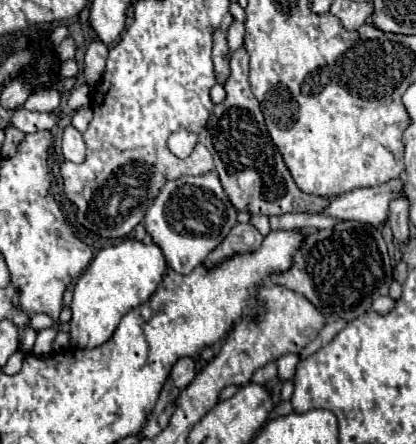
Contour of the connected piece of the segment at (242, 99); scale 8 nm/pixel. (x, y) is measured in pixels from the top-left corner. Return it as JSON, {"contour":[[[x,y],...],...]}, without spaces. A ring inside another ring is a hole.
{"contour":[[[238,49],[230,59],[230,77],[226,81],[226,99],[224,103],[214,107],[214,117],[208,125],[210,135],[210,153],[216,165],[216,173],[220,183],[236,207],[236,211],[250,211],[252,215],[282,215],[288,211],[298,213],[320,213],[326,207],[324,197],[310,199],[306,209],[296,205],[296,201],[304,201],[304,193],[294,185],[290,171],[286,169],[282,155],[272,143],[268,129],[264,125],[264,117],[256,97],[252,95],[248,83],[248,53],[246,49]]]}

